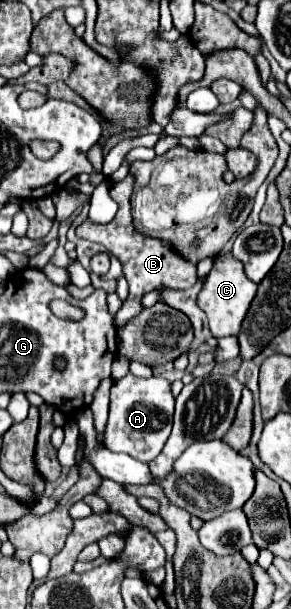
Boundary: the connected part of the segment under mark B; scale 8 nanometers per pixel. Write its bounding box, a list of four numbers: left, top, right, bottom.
[76,173,198,327]

